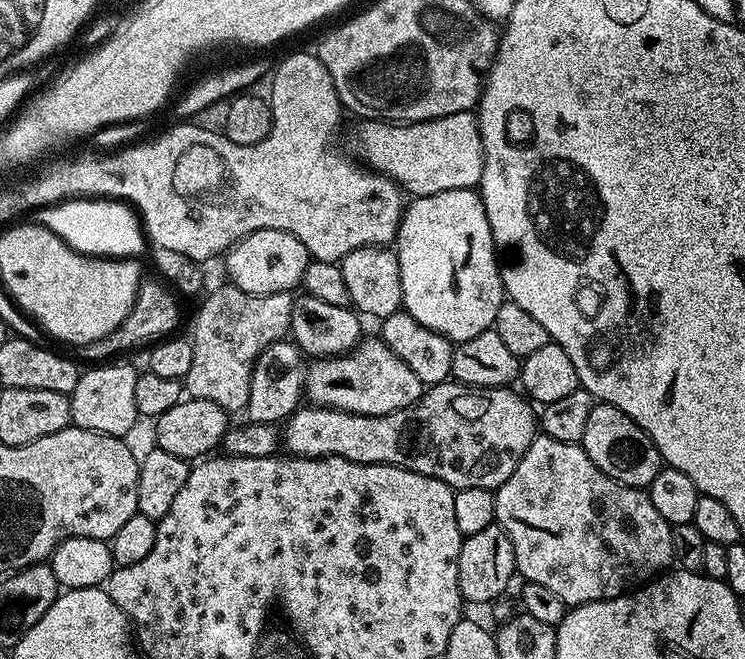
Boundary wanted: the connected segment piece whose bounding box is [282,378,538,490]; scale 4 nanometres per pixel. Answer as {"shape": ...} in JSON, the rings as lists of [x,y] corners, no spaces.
{"shape":[[[449,378],[442,384],[431,385],[414,406],[416,425],[408,425],[407,411],[391,412],[385,416],[359,416],[341,408],[301,406],[288,417],[282,428],[282,444],[293,457],[337,456],[359,464],[393,464],[409,468],[423,476],[433,476],[454,490],[462,488],[499,488],[518,466],[522,454],[538,435],[538,416],[533,405],[511,387],[471,388]]]}

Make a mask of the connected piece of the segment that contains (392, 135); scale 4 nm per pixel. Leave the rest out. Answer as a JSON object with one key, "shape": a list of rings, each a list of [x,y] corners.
{"shape":[[[475,111],[415,122],[361,119],[357,124],[360,125],[352,132],[355,155],[373,172],[380,172],[400,185],[409,197],[442,194],[442,190],[462,190],[479,185],[484,151],[480,121]]]}

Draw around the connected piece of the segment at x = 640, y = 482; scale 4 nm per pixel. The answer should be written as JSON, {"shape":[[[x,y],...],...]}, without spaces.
{"shape":[[[593,403],[586,421],[586,434],[582,447],[590,462],[594,462],[594,466],[598,466],[602,474],[631,488],[647,489],[662,467],[660,452],[642,430],[642,426],[638,426],[634,418],[609,404]]]}

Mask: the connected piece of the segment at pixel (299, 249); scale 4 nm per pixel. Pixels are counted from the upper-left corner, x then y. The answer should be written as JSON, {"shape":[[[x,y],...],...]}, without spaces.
{"shape":[[[254,230],[223,253],[224,268],[228,271],[231,287],[246,290],[246,294],[278,294],[301,287],[310,263],[306,246],[286,230]]]}

